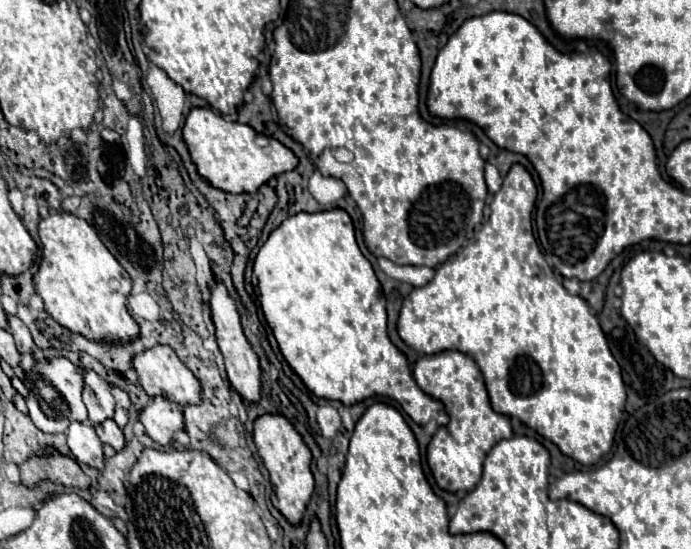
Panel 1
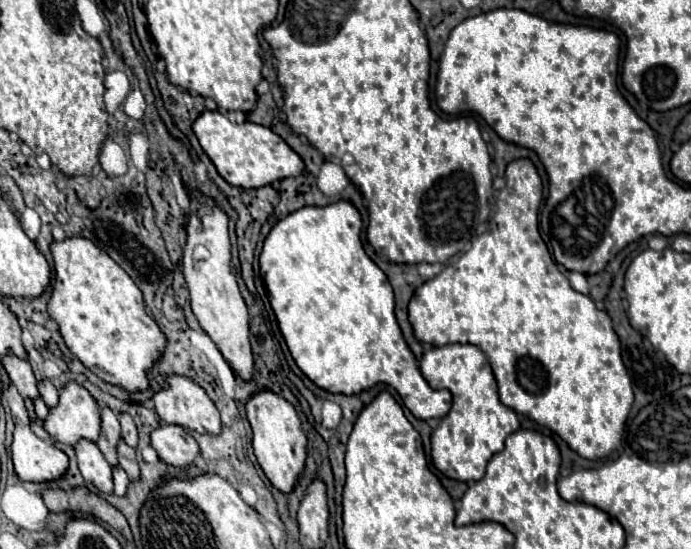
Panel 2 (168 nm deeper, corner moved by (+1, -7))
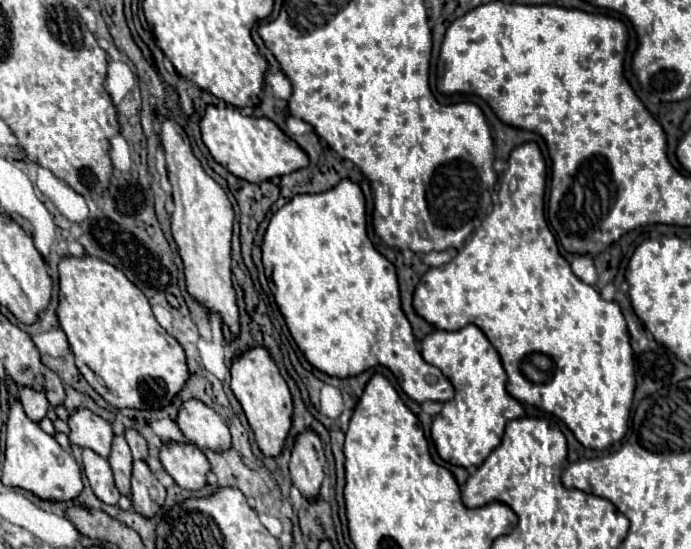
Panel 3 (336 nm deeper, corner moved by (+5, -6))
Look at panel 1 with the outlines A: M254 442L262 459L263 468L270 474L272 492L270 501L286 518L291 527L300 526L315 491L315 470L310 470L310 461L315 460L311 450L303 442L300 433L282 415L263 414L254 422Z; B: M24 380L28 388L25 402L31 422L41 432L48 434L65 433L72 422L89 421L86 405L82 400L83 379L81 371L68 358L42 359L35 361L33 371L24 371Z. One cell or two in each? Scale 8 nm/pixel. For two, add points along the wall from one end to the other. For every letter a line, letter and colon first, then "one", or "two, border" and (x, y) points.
A: one
B: one

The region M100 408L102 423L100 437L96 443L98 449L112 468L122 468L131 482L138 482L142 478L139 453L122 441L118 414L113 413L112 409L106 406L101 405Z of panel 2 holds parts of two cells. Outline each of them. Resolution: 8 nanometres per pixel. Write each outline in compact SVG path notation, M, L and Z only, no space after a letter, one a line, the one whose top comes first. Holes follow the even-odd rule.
M100 406L101 408L101 432L100 437L97 440L97 447L103 453L107 463L112 468L120 468L117 447L122 440L121 426L118 418L118 414L113 413L112 409L106 406Z
M121 440L117 447L117 455L120 468L125 470L130 481L138 482L141 480L140 466L142 462L137 450L129 447L129 445L126 445L125 441Z

